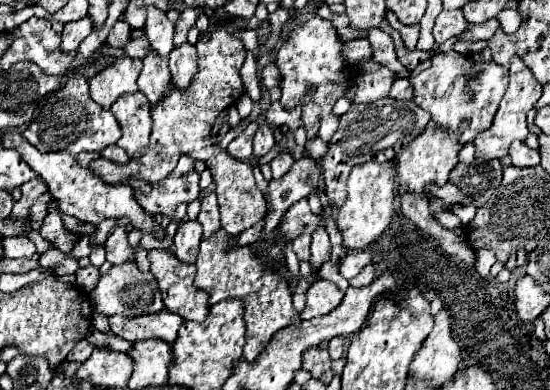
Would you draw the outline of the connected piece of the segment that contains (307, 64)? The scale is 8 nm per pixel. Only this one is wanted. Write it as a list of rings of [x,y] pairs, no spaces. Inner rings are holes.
[[[314,16],[308,22],[304,22],[302,26],[296,26],[290,36],[284,40],[282,48],[278,50],[276,56],[276,66],[280,70],[282,82],[282,98],[280,104],[282,108],[290,110],[292,106],[298,104],[298,100],[302,98],[302,94],[308,90],[308,86],[316,86],[316,94],[312,96],[310,102],[304,104],[302,108],[302,124],[308,132],[308,138],[314,138],[318,132],[318,122],[324,114],[332,112],[334,102],[344,94],[344,90],[352,84],[350,76],[344,74],[344,68],[348,66],[348,62],[342,58],[340,46],[343,41],[334,29],[330,20]]]

